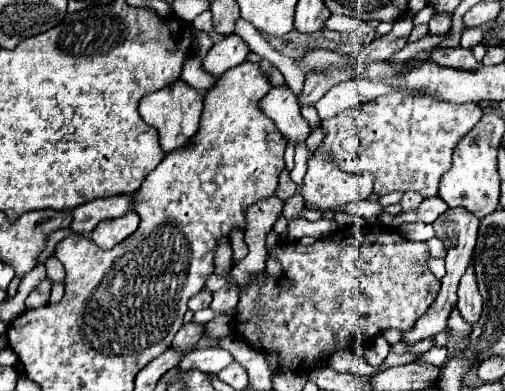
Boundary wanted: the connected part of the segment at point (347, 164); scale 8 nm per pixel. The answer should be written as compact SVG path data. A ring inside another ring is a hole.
M391 93L377 97L369 103L361 103L353 109L341 111L339 115L323 121L327 131L323 145L317 151L329 151L335 163L349 173L371 171L375 175L377 195L391 191L417 191L423 197L437 195L441 177L451 169L451 155L459 141L480 121L482 110L475 103L455 104L429 97L411 97L403 93Z

